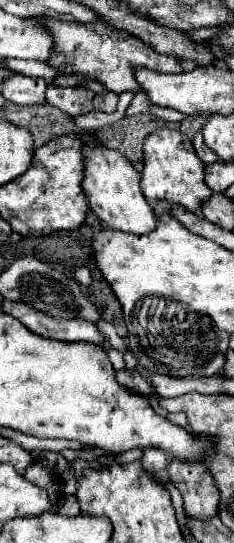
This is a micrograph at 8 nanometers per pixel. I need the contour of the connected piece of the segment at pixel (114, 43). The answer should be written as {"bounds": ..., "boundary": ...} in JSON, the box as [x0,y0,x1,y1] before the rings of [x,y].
{"bounds":[44,19,184,93],"boundary":[[[44,19],[44,23],[54,35],[54,51],[56,51],[56,55],[52,55],[52,59],[48,63],[52,67],[60,67],[62,75],[70,75],[70,73],[90,75],[90,77],[102,81],[108,91],[140,93],[142,87],[134,77],[134,71],[140,67],[146,67],[150,71],[160,71],[160,73],[182,73],[184,71],[176,57],[160,55],[160,53],[152,51],[152,47],[142,43],[142,39],[136,39],[134,35],[128,35],[126,31],[120,31],[112,25],[64,23],[58,19]]]}

